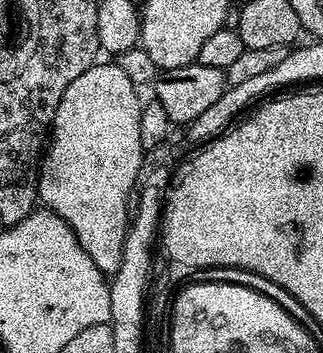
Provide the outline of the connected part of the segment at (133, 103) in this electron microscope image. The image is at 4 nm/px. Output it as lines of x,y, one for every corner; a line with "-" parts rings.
97,62
78,74
78,78
66,86
62,102
58,102
50,139
42,157
40,181
36,184
39,203
47,211
62,218
70,230
74,230
82,250
94,258
94,266
98,266
98,270
108,278
115,276
122,266
124,239
130,227
130,205
138,188
136,179
140,176
140,167
146,164
146,149
142,146
142,137
138,131
141,107
142,99
136,93
126,69
116,64

